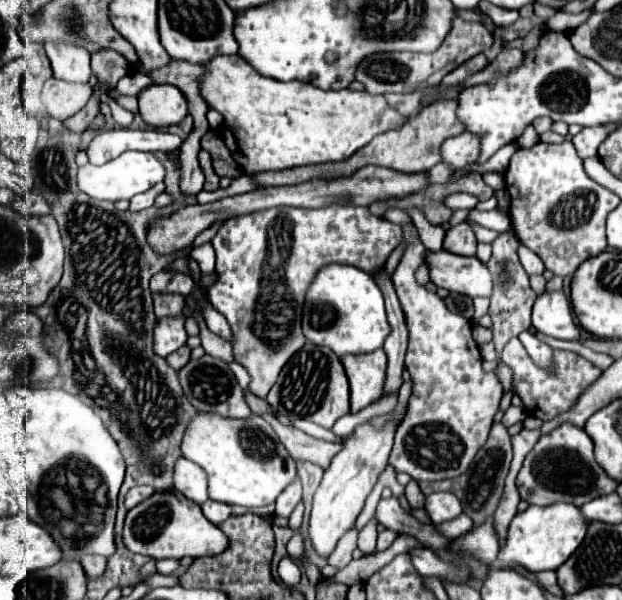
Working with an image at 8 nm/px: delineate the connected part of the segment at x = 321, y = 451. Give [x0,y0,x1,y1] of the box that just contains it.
[263,415,341,469]

